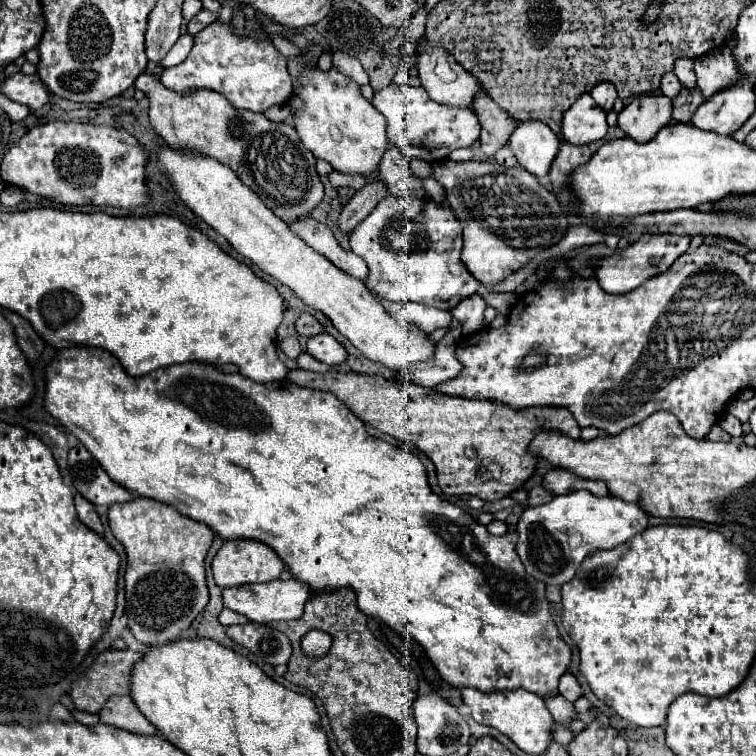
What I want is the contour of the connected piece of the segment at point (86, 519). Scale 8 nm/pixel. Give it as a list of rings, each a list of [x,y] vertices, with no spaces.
[[[76,494],[76,496],[74,496],[74,502],[76,502],[78,518],[80,518],[80,520],[90,528],[90,530],[94,530],[96,534],[102,534],[104,528],[102,528],[102,522],[100,522],[98,514],[96,514],[94,504],[88,502],[86,498],[82,498],[82,494]]]

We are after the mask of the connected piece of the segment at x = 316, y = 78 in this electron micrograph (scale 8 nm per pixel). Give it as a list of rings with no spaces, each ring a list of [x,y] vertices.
[[[320,68],[304,70],[294,94],[304,100],[304,108],[296,112],[294,126],[302,138],[302,144],[316,158],[330,162],[332,168],[342,174],[368,176],[378,168],[384,152],[390,148],[386,120],[360,94],[360,88],[354,80],[342,76],[340,72],[336,74],[334,68],[326,74]]]

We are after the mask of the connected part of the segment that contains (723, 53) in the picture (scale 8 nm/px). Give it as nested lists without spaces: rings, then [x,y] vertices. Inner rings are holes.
[[[718,48],[718,52],[710,52],[706,54],[706,58],[698,58],[696,66],[696,78],[698,78],[698,88],[702,90],[704,98],[714,96],[718,90],[726,88],[728,84],[734,84],[738,78],[738,66],[732,64],[734,60],[730,58],[730,50],[728,48]],[[716,54],[720,54],[718,58],[718,66],[716,66]]]

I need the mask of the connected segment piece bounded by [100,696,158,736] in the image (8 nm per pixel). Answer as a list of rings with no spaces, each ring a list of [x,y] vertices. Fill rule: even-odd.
[[[114,696],[100,712],[100,722],[142,736],[158,734],[156,726],[138,710],[130,696]]]

